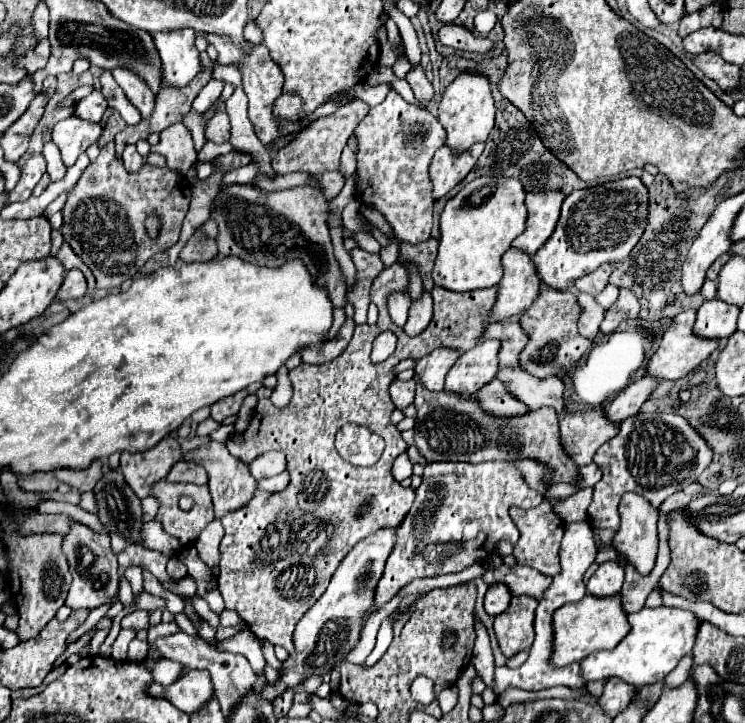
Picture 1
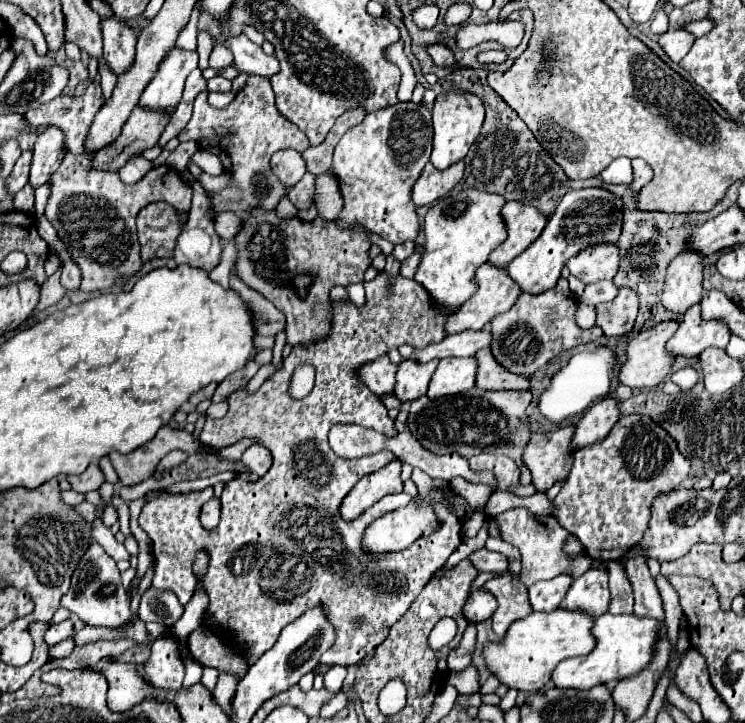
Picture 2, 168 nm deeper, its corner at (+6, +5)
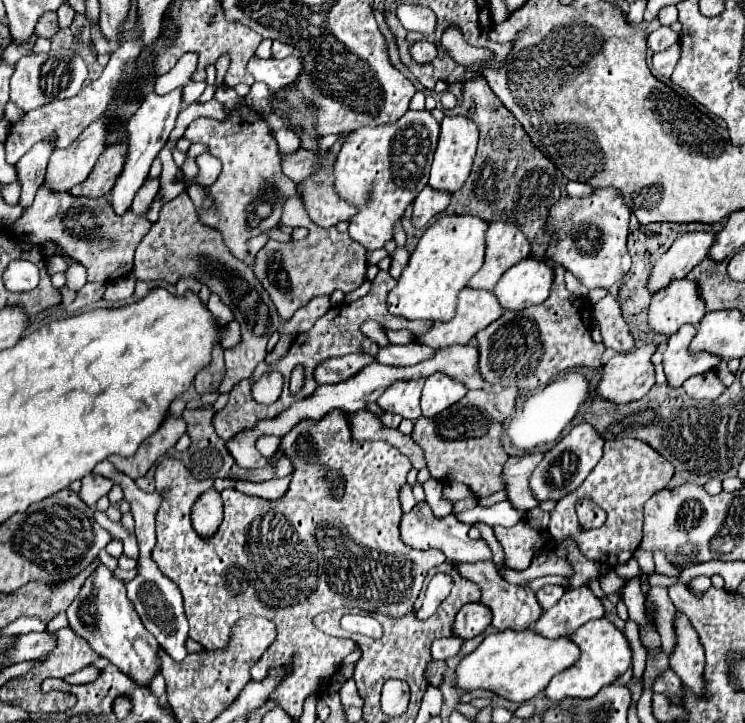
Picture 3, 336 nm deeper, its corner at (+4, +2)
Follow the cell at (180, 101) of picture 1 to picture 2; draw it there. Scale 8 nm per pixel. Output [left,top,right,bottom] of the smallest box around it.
[92,106,168,172]

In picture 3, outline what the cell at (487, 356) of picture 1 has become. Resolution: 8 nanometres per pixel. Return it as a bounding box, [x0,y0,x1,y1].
[420,371,468,417]

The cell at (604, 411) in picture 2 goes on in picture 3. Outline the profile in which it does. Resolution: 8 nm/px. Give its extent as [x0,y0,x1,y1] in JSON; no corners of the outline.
[530,421,606,501]

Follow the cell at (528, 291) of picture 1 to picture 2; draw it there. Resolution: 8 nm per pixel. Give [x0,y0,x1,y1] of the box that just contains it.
[444,264,520,334]

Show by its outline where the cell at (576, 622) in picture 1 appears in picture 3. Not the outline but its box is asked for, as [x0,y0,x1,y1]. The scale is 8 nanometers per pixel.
[456,629,580,703]

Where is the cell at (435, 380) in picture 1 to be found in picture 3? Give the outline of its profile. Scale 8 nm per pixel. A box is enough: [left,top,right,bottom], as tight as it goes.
[378,379,424,421]

